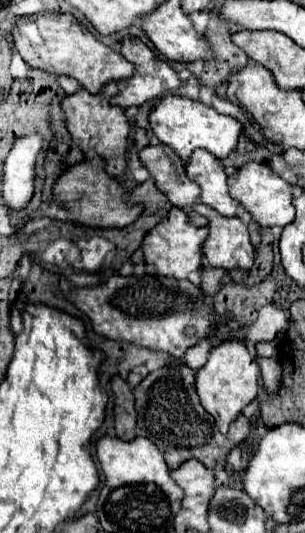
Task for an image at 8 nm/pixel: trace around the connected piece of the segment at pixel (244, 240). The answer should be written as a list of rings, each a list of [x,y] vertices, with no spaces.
[[[197,203],[195,211],[209,219],[209,237],[205,243],[205,259],[209,261],[209,265],[225,269],[225,271],[235,271],[235,269],[249,271],[253,267],[255,247],[249,241],[249,231],[247,231],[245,223],[239,217],[223,217],[205,203]]]

